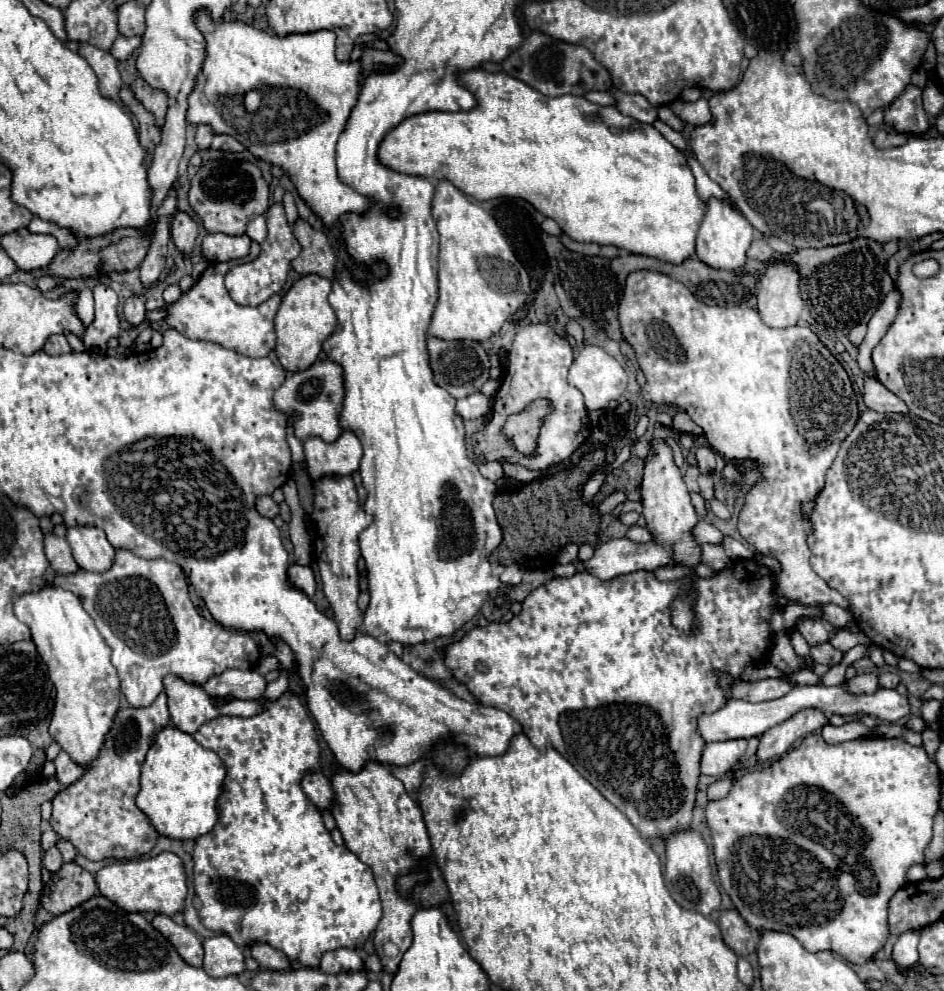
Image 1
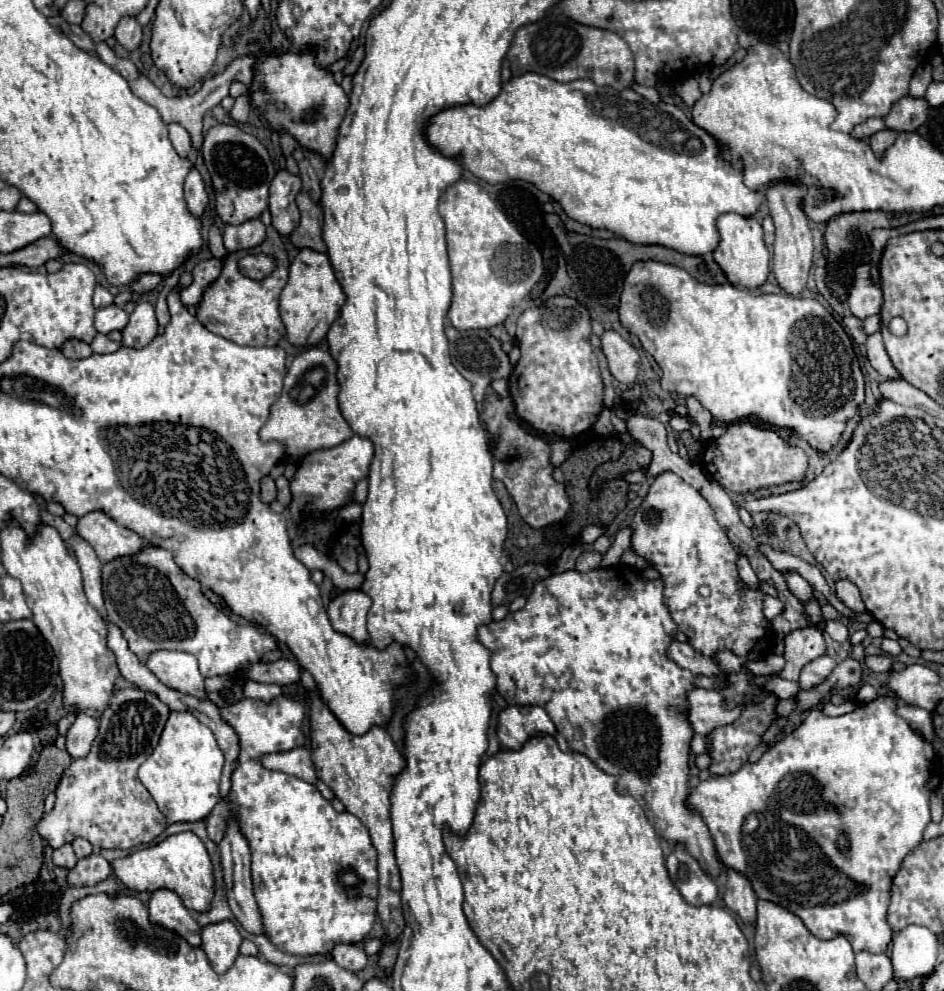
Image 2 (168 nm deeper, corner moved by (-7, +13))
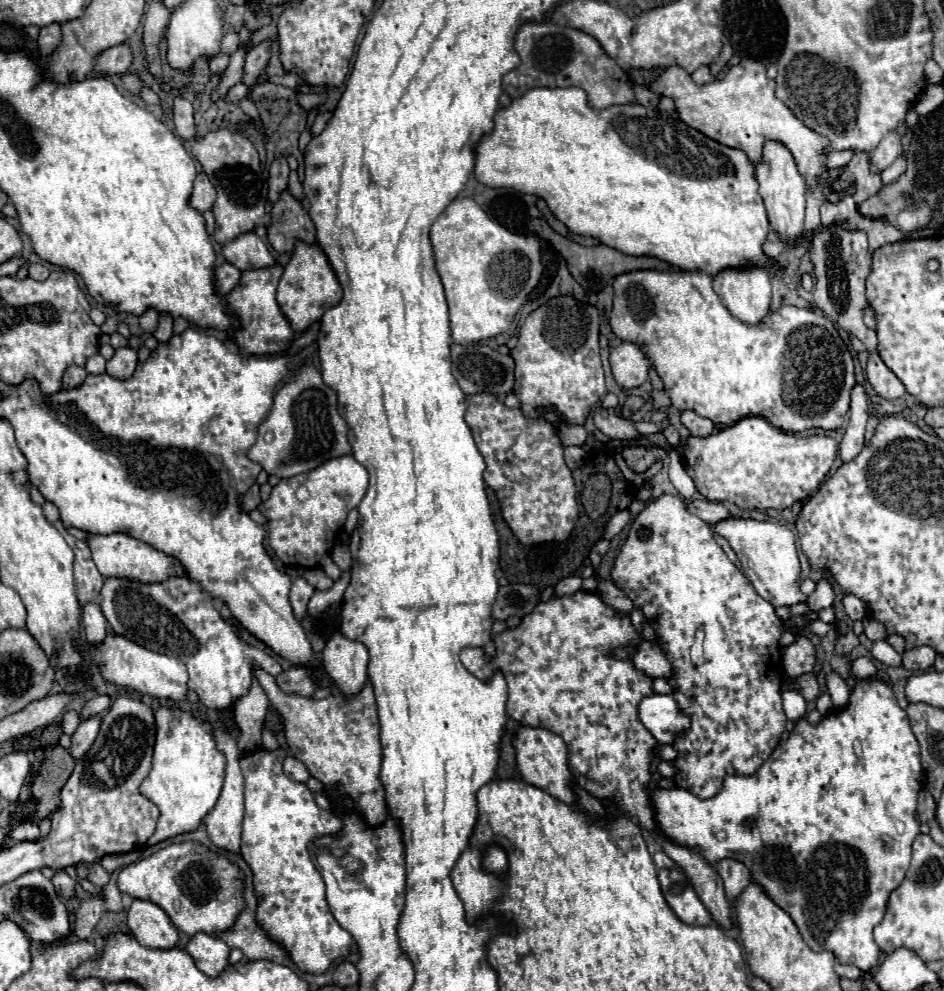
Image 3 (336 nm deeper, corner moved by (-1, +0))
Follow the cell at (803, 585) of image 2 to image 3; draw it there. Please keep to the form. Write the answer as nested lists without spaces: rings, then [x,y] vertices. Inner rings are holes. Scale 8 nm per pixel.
[[[728,517],[714,525],[714,531],[724,537],[730,547],[734,549],[738,561],[750,583],[754,585],[756,593],[770,601],[774,607],[780,605],[796,605],[806,601],[806,595],[800,593],[800,559],[796,551],[796,535],[792,529],[758,519],[744,519],[744,517]]]

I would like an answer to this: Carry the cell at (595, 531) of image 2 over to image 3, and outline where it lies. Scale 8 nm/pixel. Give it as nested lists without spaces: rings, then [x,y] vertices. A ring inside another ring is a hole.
[[[623,510],[616,513],[606,524],[603,538],[611,540],[629,523],[631,519],[629,510]]]

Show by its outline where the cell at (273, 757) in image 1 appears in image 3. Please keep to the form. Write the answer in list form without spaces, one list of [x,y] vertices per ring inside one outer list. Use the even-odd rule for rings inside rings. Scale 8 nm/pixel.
[[[258,749],[248,755],[242,755],[242,759],[240,759],[240,767],[242,767],[244,783],[246,783],[242,857],[254,871],[254,889],[260,897],[258,923],[262,925],[262,929],[290,953],[290,957],[302,971],[324,973],[336,959],[344,959],[350,953],[352,935],[338,925],[338,921],[334,919],[334,915],[326,903],[324,881],[310,857],[308,843],[314,837],[338,833],[342,829],[342,821],[332,811],[320,809],[316,805],[310,789],[304,783],[296,783],[284,775],[284,771],[282,771],[284,757],[286,757],[286,753],[282,749],[278,749],[278,751]]]

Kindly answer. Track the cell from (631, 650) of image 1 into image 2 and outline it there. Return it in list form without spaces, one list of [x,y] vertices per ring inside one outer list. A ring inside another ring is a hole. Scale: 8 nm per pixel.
[[[616,566],[604,568],[604,580],[602,580],[602,568],[594,568],[594,570],[588,570],[588,572],[566,570],[562,574],[552,574],[552,576],[544,578],[544,580],[536,582],[534,590],[528,596],[528,602],[526,602],[526,606],[522,610],[510,612],[500,622],[492,620],[488,624],[478,626],[478,642],[482,646],[486,646],[490,650],[490,654],[492,654],[492,658],[494,658],[492,670],[496,674],[496,690],[506,698],[508,704],[520,704],[520,706],[536,704],[536,706],[542,706],[550,714],[550,720],[554,722],[556,730],[566,738],[570,750],[588,756],[602,772],[606,772],[610,776],[616,776],[620,790],[626,792],[626,794],[630,794],[630,796],[634,796],[648,810],[648,822],[654,826],[654,830],[664,840],[668,840],[668,842],[674,842],[674,844],[680,842],[680,844],[684,844],[686,850],[702,864],[702,868],[712,878],[716,878],[718,872],[720,872],[720,862],[716,858],[714,842],[710,838],[708,826],[704,824],[704,820],[702,820],[702,816],[698,812],[694,812],[694,810],[688,808],[688,796],[690,796],[690,778],[688,778],[688,774],[690,774],[690,742],[692,742],[692,736],[694,736],[694,730],[692,730],[690,720],[688,720],[688,692],[696,688],[696,684],[694,684],[696,674],[692,674],[690,670],[680,668],[666,654],[666,650],[670,648],[670,642],[676,640],[678,626],[672,620],[672,616],[670,616],[670,612],[668,612],[668,608],[666,608],[666,604],[662,600],[662,592],[664,592],[662,578],[646,580],[640,574],[632,572],[632,582],[630,582],[622,574],[622,570],[616,568]]]

